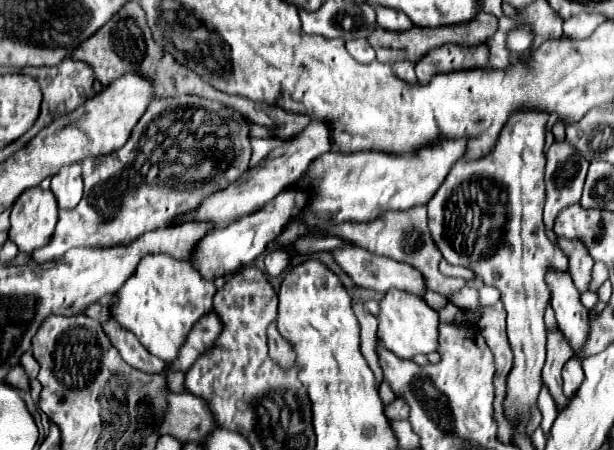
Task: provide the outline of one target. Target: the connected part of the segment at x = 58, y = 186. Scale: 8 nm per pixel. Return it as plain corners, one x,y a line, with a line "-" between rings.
80,164
60,168
60,172
52,176
52,186
50,188
52,188
60,208
74,208
82,198

